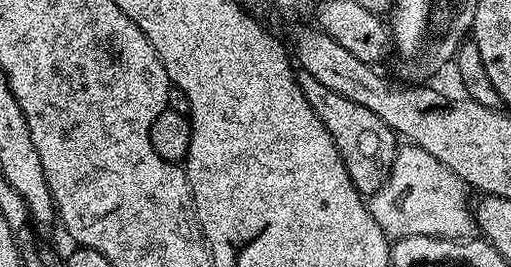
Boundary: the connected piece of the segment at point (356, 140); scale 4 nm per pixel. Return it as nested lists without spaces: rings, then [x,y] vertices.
[[[301,69],[297,76],[308,104],[312,104],[312,112],[320,116],[320,124],[324,124],[328,136],[332,136],[352,184],[363,196],[375,194],[385,184],[394,163],[394,153],[400,145],[394,131],[380,120],[380,116],[376,116],[376,112],[364,108],[364,104],[356,104],[356,100],[348,100],[348,96],[332,92],[332,88],[324,88],[316,76],[308,76],[308,72]]]

